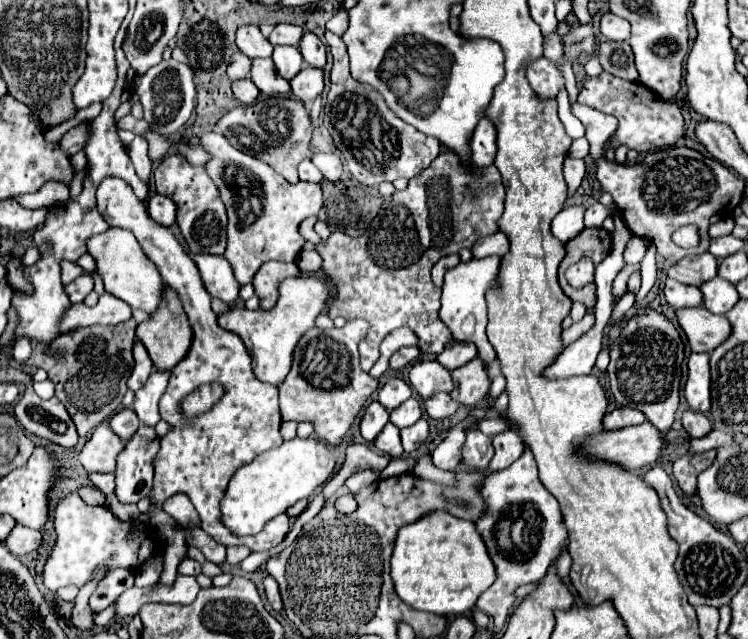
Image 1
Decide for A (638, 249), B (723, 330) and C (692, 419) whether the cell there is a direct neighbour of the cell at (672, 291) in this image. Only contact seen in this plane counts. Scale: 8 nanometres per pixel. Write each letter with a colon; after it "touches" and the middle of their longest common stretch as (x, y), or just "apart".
A: apart
B: touches (689, 307)
C: apart

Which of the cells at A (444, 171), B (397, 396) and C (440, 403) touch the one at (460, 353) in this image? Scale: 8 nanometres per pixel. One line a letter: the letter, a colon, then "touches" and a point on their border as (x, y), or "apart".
A: touches (445, 347)
B: apart
C: apart

